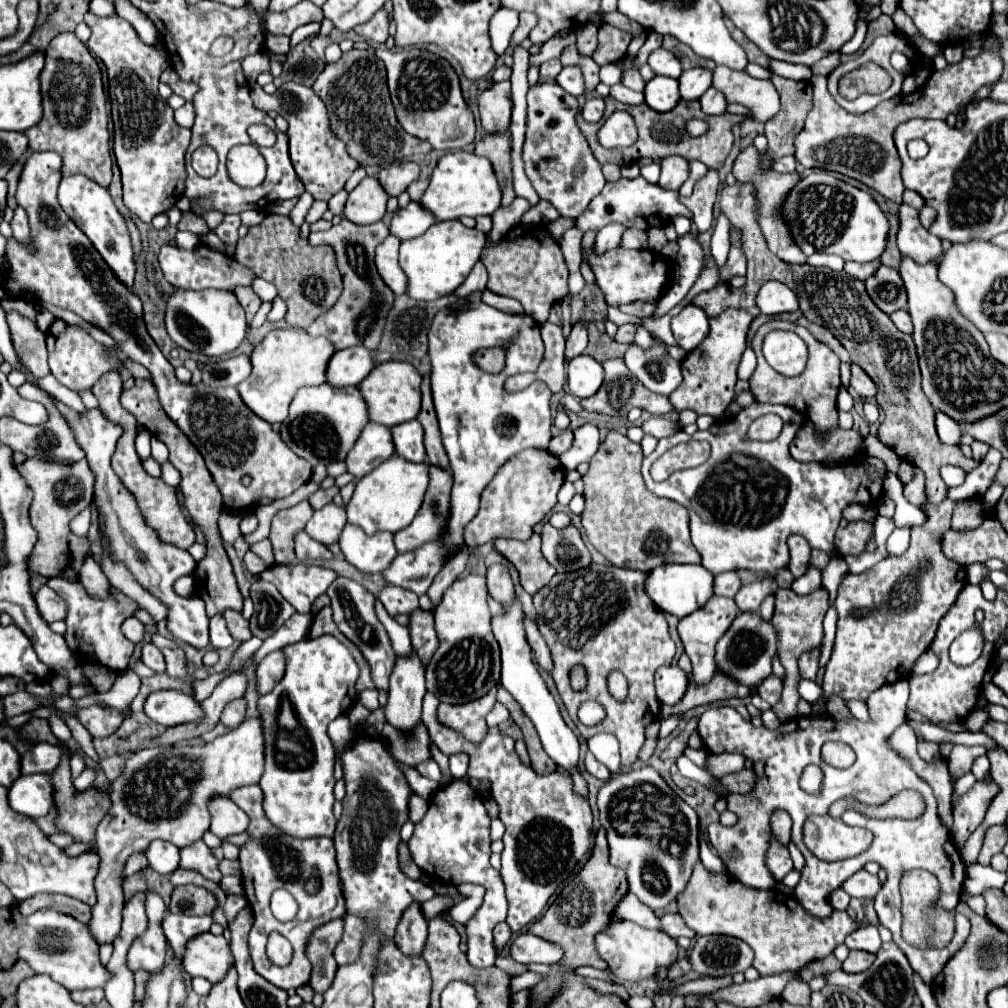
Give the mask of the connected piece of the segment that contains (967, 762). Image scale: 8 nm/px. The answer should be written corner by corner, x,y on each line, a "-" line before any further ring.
954,745
950,757
948,757
948,769
950,769
950,777
952,781
960,779
962,775
966,775
974,763
976,757
984,755
986,749
984,747
966,747
966,745

